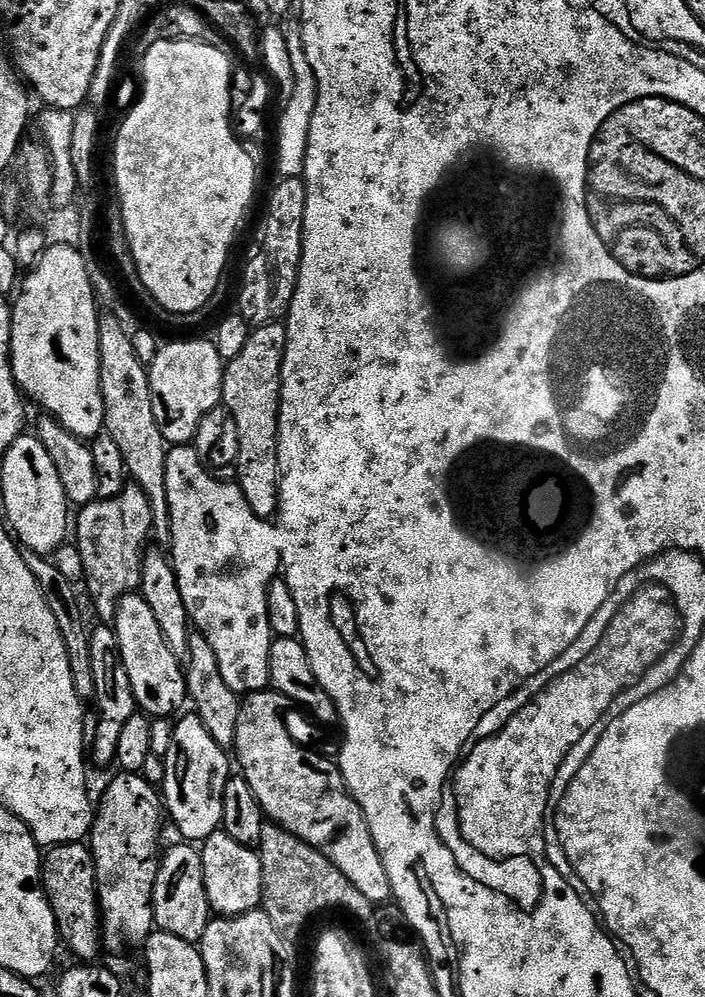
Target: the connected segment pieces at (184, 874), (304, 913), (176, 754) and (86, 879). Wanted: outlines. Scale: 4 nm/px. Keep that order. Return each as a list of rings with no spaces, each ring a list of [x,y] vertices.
[[[188,842],[179,843],[169,852],[167,849],[160,857],[160,869],[156,875],[152,895],[152,919],[159,931],[174,934],[174,938],[182,938],[186,942],[199,945],[213,915],[207,900],[206,882],[203,880],[201,849]]]
[[[266,822],[262,828],[256,851],[262,866],[260,908],[267,914],[281,935],[302,927],[310,914],[332,906],[344,906],[356,919],[369,921],[374,912],[368,898],[363,897],[354,884],[336,866],[308,843]]]
[[[197,715],[183,716],[175,721],[176,729],[170,750],[163,757],[165,780],[162,785],[162,804],[167,819],[168,816],[172,819],[173,826],[184,835],[181,837],[185,841],[203,842],[222,828],[222,798],[226,782],[230,779],[230,756],[210,736]]]
[[[87,843],[53,844],[42,856],[42,883],[44,893],[48,896],[50,906],[54,910],[56,930],[59,939],[77,956],[77,961],[92,962],[102,952],[102,913],[96,894],[96,863],[92,857],[91,847]]]

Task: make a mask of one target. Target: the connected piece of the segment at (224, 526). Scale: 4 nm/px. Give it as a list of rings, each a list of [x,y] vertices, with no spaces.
[[[195,447],[168,448],[166,502],[168,520],[172,523],[170,563],[176,571],[178,590],[182,590],[182,602],[186,602],[191,627],[209,643],[230,690],[237,694],[263,692],[270,684],[268,658],[274,633],[268,617],[268,588],[282,568],[280,529],[271,519],[250,510],[239,484],[215,480],[204,469],[204,464]]]

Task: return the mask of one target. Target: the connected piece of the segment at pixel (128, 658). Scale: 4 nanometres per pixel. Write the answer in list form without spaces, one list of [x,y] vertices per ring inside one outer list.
[[[133,594],[122,597],[116,608],[114,627],[122,666],[126,666],[126,678],[130,678],[137,709],[149,718],[175,717],[189,699],[185,669],[170,646],[166,646],[166,638],[162,638],[162,630],[158,630],[158,622],[143,596]]]

